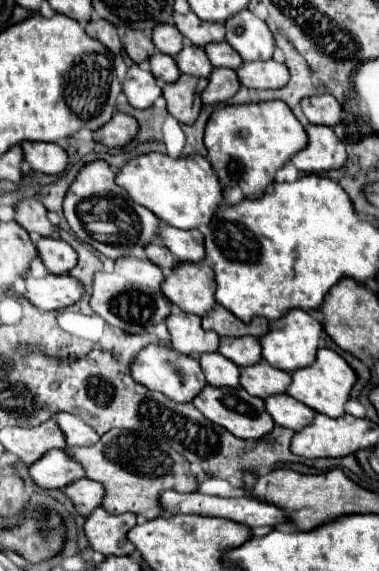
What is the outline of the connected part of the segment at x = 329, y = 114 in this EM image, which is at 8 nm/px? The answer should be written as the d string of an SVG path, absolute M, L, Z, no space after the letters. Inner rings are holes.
M313 95L305 97L301 101L301 109L307 117L309 123L319 123L319 125L337 125L341 121L341 105L337 99L331 95Z

